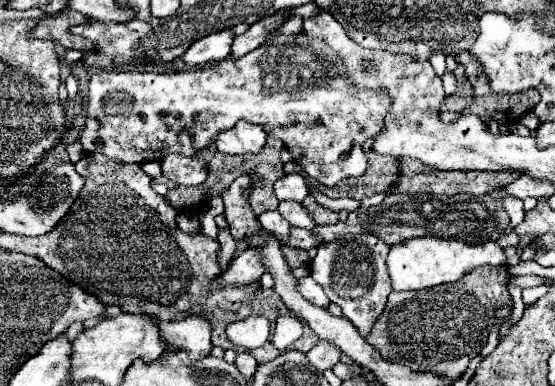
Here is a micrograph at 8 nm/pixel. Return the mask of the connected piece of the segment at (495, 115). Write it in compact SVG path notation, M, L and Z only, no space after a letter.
M459 53L455 57L459 63L465 65L467 75L473 83L473 105L465 111L465 113L475 113L479 115L483 121L489 119L511 119L517 121L521 115L525 115L527 111L533 109L535 103L539 103L539 93L535 89L527 89L523 93L515 93L515 95L507 95L507 93L495 93L491 89L491 85L487 83L487 77L483 77L483 69L479 69L479 61L475 61L471 57L471 53Z

